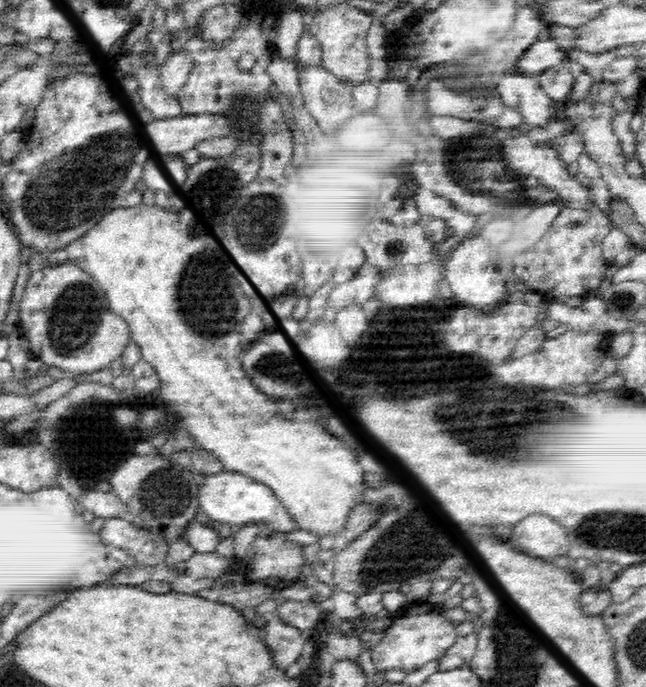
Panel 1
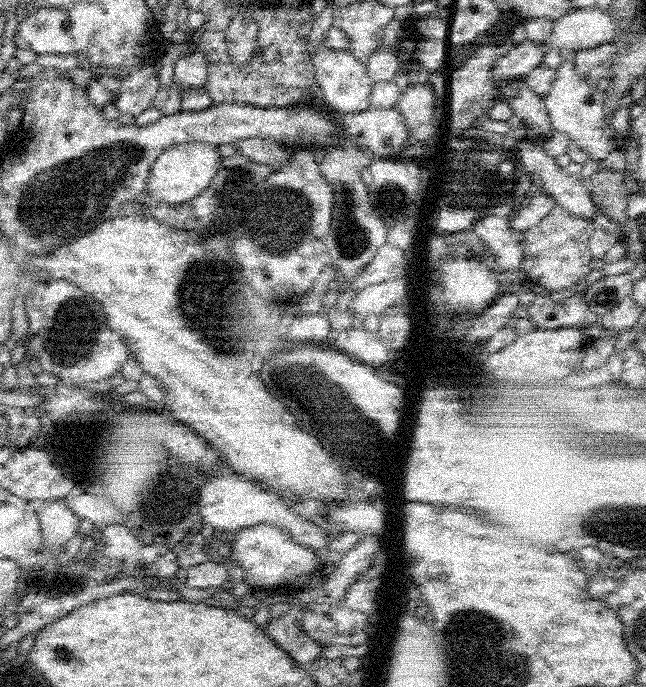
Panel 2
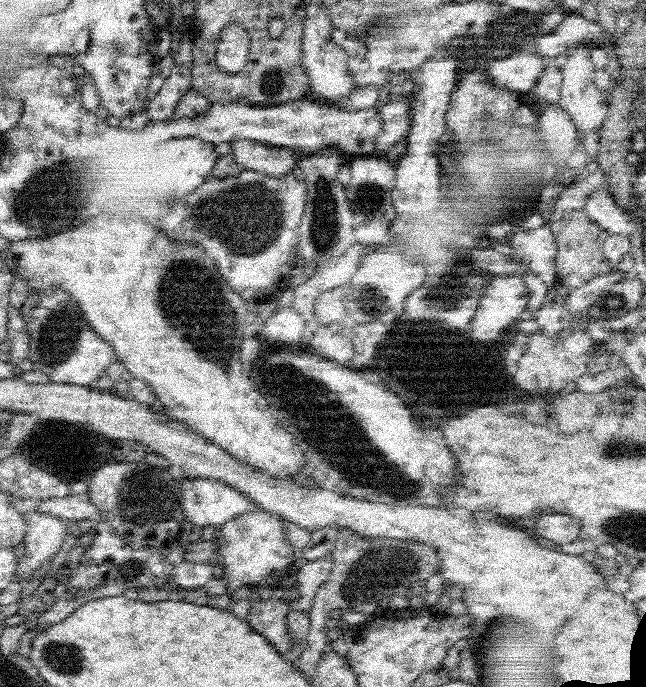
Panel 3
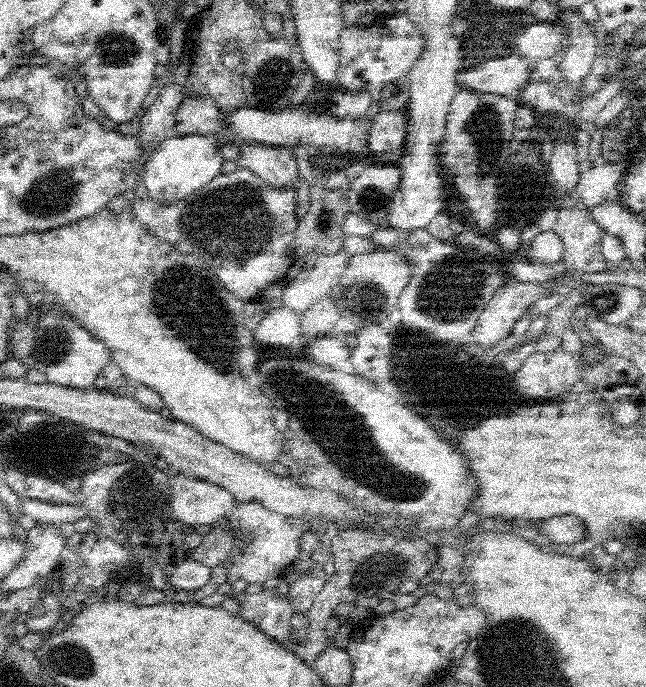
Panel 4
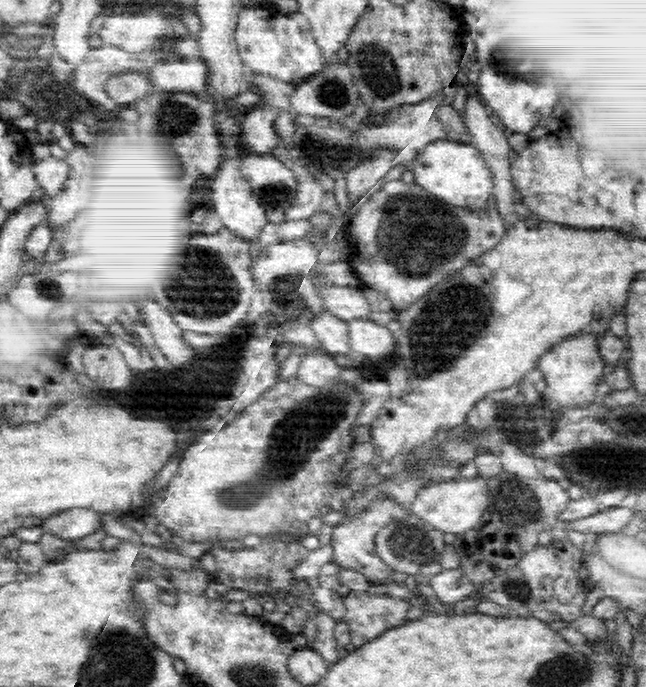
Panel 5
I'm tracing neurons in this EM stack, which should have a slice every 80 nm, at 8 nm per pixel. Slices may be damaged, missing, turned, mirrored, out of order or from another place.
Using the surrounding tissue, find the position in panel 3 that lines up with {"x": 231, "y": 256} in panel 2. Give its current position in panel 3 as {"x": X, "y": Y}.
{"x": 213, "y": 253}

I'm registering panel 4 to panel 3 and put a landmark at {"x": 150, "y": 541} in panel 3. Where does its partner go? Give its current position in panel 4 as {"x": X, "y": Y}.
{"x": 150, "y": 541}

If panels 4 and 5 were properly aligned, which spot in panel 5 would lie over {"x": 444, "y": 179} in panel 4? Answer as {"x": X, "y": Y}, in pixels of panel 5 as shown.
{"x": 206, "y": 170}

